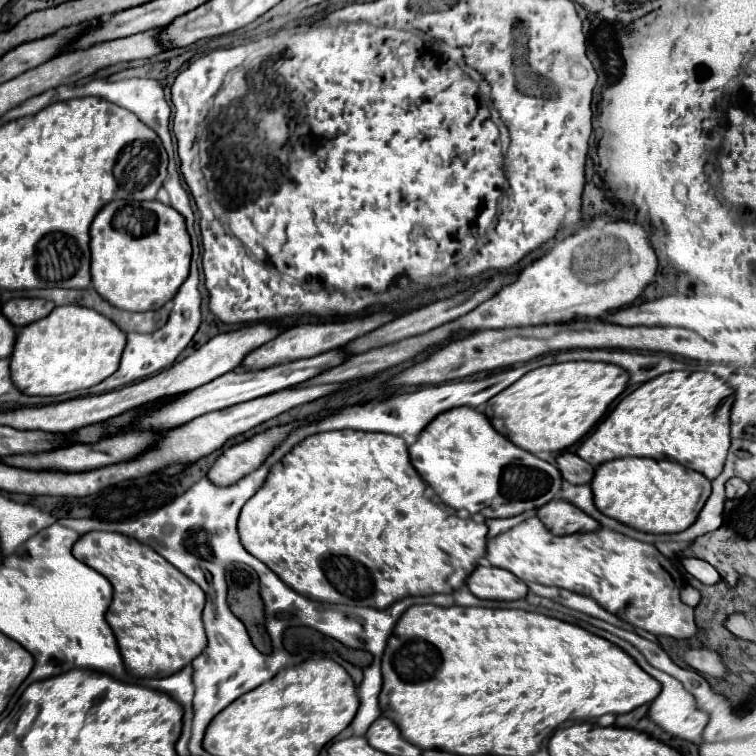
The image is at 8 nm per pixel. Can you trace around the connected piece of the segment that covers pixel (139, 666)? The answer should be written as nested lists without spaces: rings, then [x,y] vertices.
[[[93,531],[79,537],[79,541],[73,545],[73,555],[85,565],[105,575],[113,585],[113,603],[109,605],[105,619],[117,637],[121,657],[129,671],[141,677],[167,677],[189,665],[205,649],[207,637],[201,621],[201,613],[205,607],[203,589],[195,581],[185,577],[179,569],[175,569],[171,563],[167,563],[151,547],[119,533]]]

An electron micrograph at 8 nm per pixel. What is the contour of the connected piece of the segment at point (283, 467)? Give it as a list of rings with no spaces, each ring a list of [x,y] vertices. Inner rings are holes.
[[[329,431],[329,433],[317,433],[301,441],[297,447],[293,447],[291,453],[287,453],[273,469],[269,471],[269,481],[263,483],[263,487],[245,503],[241,517],[239,517],[239,535],[245,549],[255,555],[259,561],[263,561],[273,573],[281,577],[283,583],[287,583],[297,593],[327,601],[327,603],[345,603],[345,605],[363,605],[373,609],[385,609],[391,603],[409,597],[409,595],[427,595],[429,593],[449,593],[459,589],[469,573],[473,573],[477,559],[485,555],[485,543],[487,543],[487,525],[475,523],[473,519],[461,519],[457,515],[447,515],[443,509],[439,509],[435,503],[431,503],[425,497],[425,483],[411,465],[407,443],[403,437],[387,435],[387,433],[367,433],[367,431]]]

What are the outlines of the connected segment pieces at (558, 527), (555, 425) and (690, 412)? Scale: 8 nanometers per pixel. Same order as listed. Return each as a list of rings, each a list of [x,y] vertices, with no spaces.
[[[553,499],[551,503],[543,505],[537,511],[537,517],[545,523],[545,527],[551,533],[557,533],[557,535],[571,535],[577,531],[595,531],[599,527],[599,523],[593,517],[589,517],[575,505],[559,499]]]
[[[553,363],[529,371],[509,389],[489,399],[485,415],[491,425],[517,447],[529,453],[561,453],[581,441],[597,425],[609,405],[627,389],[627,383],[629,375],[625,369],[611,363]]]
[[[683,371],[663,373],[625,395],[611,415],[607,415],[579,445],[577,455],[593,467],[621,457],[669,459],[713,481],[723,471],[729,449],[731,405],[733,389],[709,371],[695,371],[689,375]]]

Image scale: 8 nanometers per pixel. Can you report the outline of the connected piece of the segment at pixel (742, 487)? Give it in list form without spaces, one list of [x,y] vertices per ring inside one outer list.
[[[731,479],[727,481],[727,497],[729,499],[741,499],[745,497],[745,493],[749,491],[749,485],[741,479]]]

